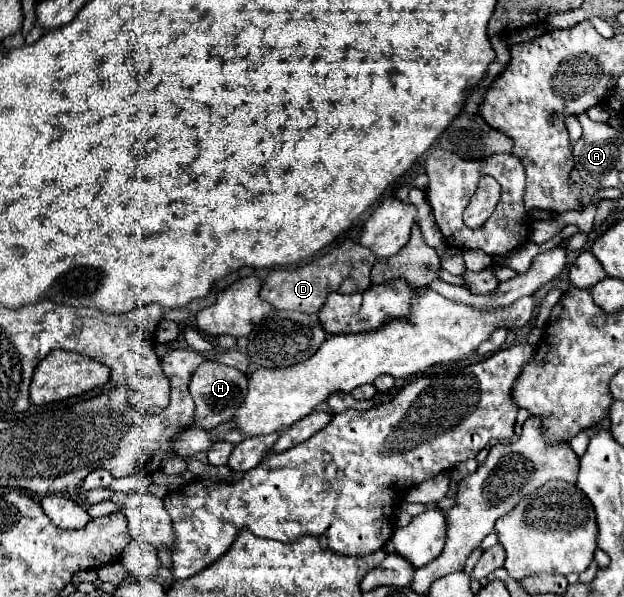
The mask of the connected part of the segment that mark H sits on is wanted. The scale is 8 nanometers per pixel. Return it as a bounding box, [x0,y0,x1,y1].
[190,360,248,430]

